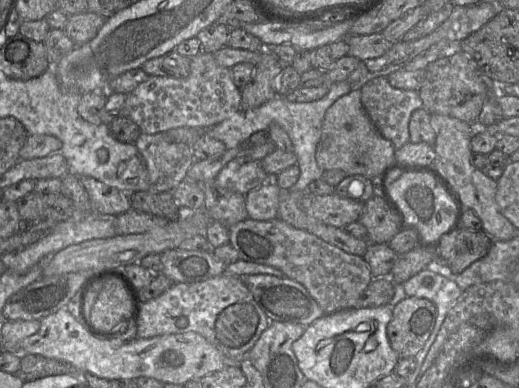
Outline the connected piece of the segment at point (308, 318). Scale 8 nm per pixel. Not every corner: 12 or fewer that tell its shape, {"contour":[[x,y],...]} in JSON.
{"contour":[[241,277],[271,322],[308,326],[325,313],[299,282]]}

